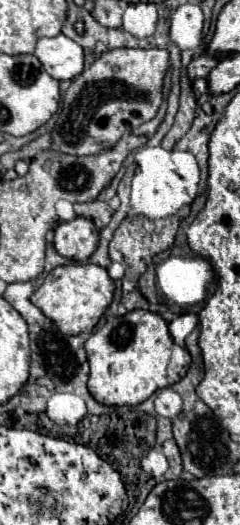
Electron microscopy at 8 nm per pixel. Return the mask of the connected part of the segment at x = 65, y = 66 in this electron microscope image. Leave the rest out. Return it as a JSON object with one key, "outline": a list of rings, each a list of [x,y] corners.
{"outline":[[[64,34],[40,38],[34,54],[42,62],[46,72],[56,80],[72,80],[84,68],[82,46]]]}

